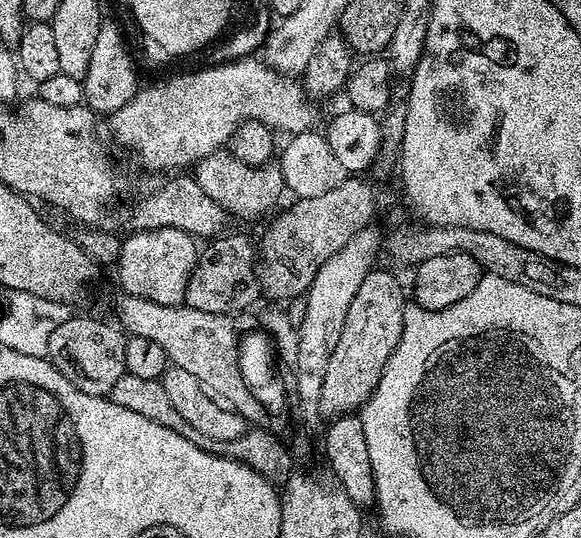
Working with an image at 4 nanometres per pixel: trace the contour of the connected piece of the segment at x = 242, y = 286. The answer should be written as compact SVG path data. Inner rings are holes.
M220 234L199 249L196 265L186 282L183 303L194 310L206 310L206 314L235 316L251 309L256 296L261 295L258 275L258 248L248 236Z

